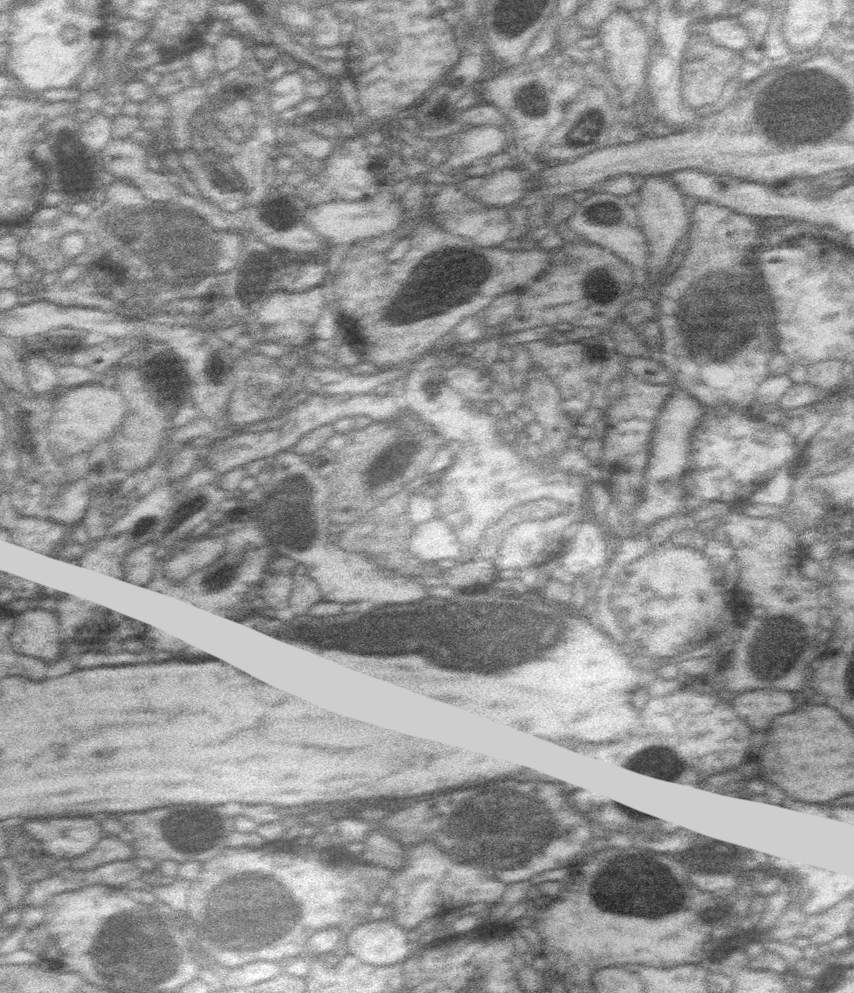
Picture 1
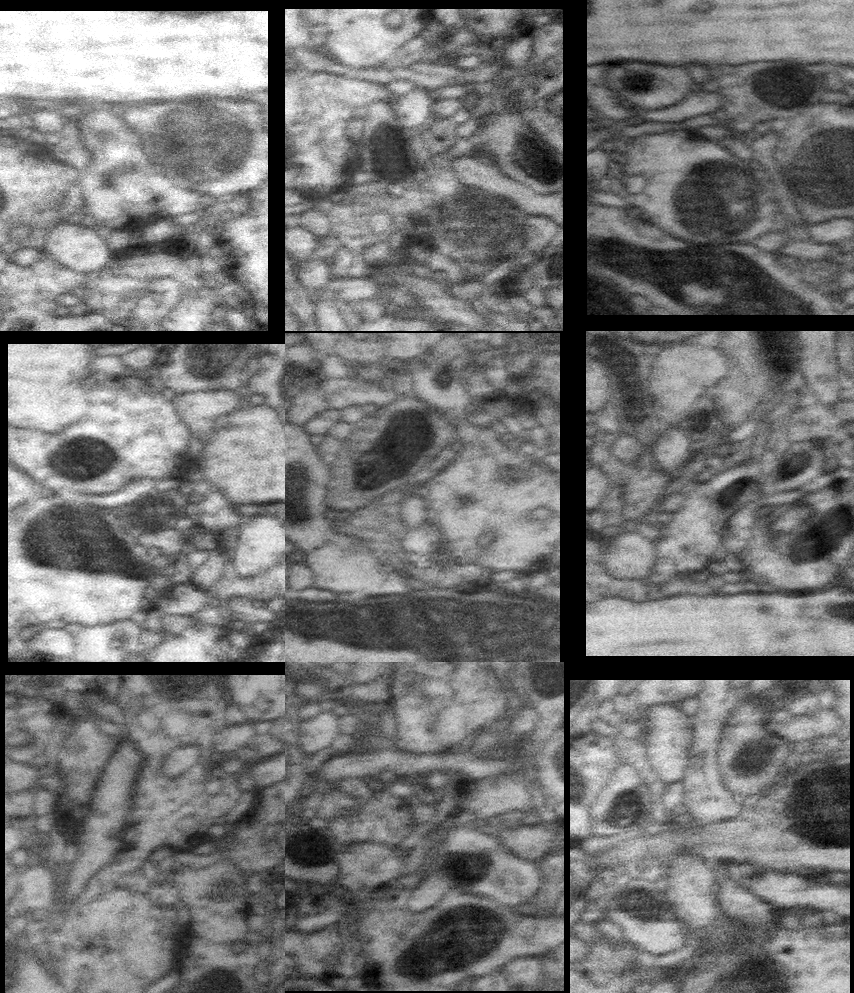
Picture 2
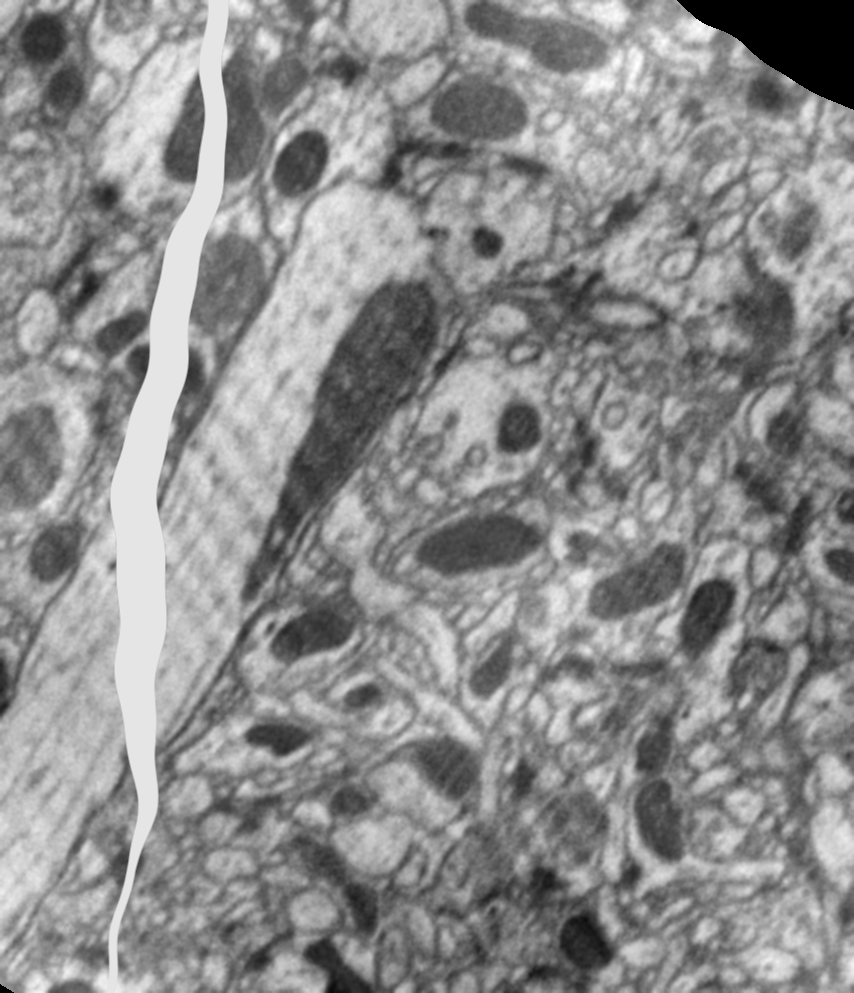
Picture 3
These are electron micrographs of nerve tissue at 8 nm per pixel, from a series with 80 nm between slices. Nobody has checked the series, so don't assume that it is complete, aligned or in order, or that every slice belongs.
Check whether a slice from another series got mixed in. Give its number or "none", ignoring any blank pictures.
none

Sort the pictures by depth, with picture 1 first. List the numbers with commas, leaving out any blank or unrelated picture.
1, 2, 3

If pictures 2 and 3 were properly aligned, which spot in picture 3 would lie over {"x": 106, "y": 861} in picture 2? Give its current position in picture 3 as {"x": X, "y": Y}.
{"x": 557, "y": 278}

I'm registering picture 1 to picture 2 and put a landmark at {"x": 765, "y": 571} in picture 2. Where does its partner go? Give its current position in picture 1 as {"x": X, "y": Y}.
{"x": 164, "y": 638}

